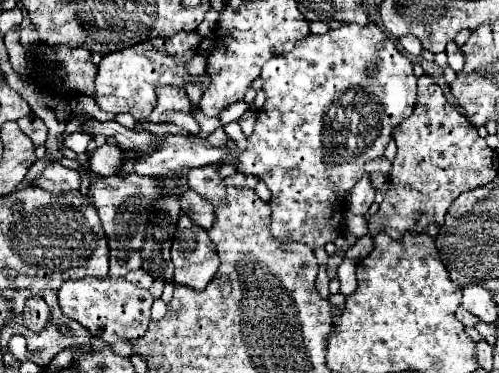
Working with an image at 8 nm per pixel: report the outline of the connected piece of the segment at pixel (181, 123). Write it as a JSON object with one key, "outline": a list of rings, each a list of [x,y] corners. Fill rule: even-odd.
{"outline":[[[165,113],[159,123],[173,123],[173,125],[177,125],[183,131],[193,133],[193,135],[199,133],[199,125],[197,125],[197,121],[189,113]]]}

